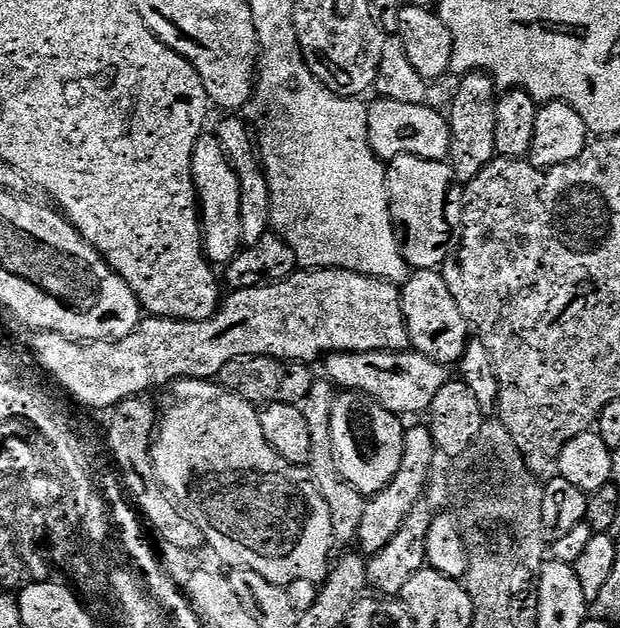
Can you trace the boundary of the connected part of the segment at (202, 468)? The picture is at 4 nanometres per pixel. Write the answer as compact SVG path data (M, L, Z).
M180 379L173 384L172 390L174 404L163 415L161 412L150 445L150 462L157 486L200 529L205 546L211 547L227 563L227 568L255 571L260 577L279 585L292 581L321 584L331 562L334 530L328 505L309 470L295 467L277 455L264 437L256 408L231 391L225 391L217 382Z

